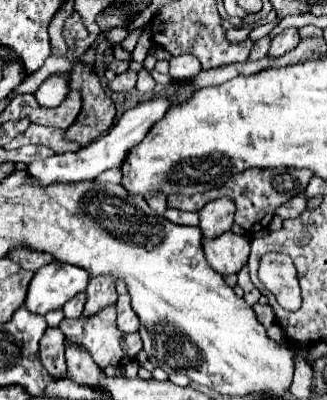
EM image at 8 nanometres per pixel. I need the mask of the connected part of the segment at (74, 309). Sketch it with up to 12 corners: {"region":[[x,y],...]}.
{"region":[[78,293],[64,305],[66,317],[84,313],[86,293]]}

